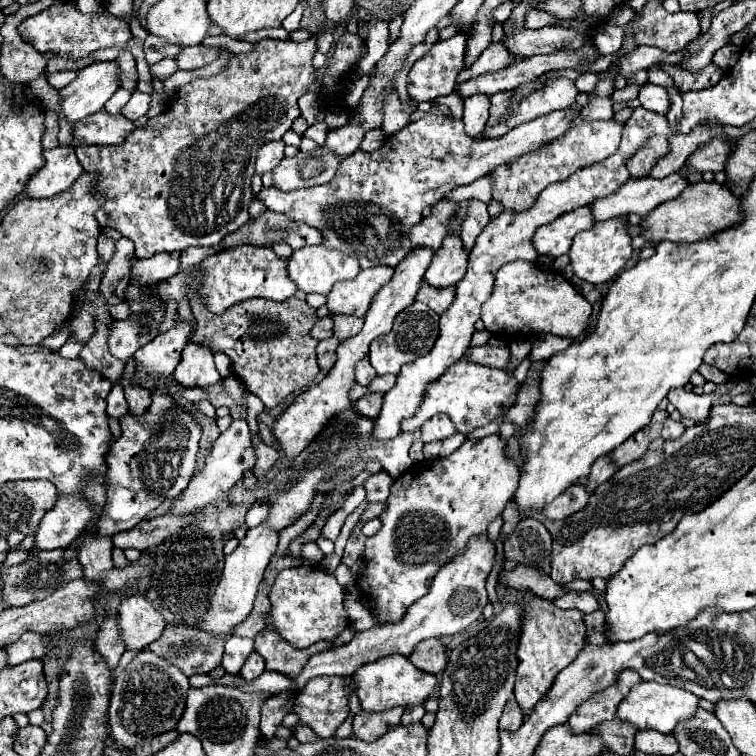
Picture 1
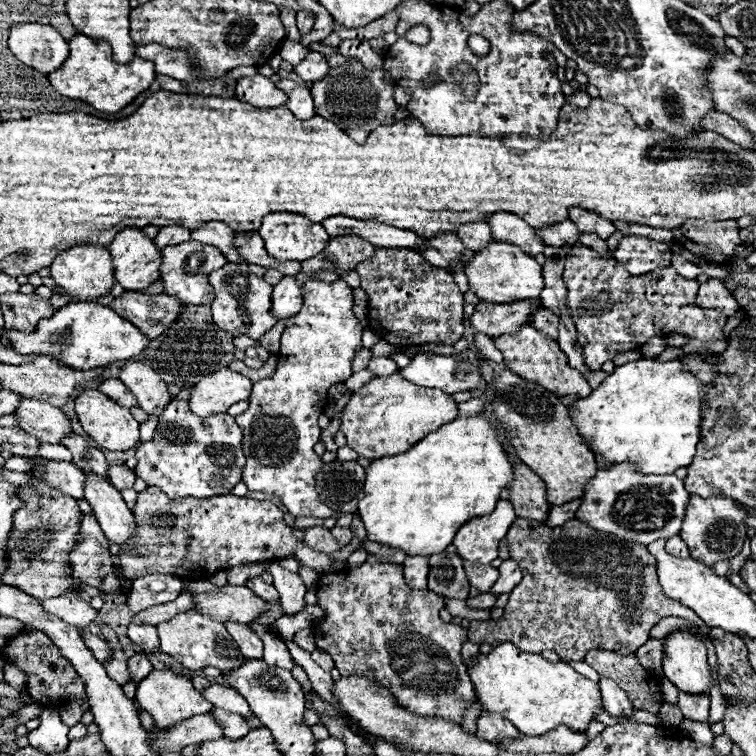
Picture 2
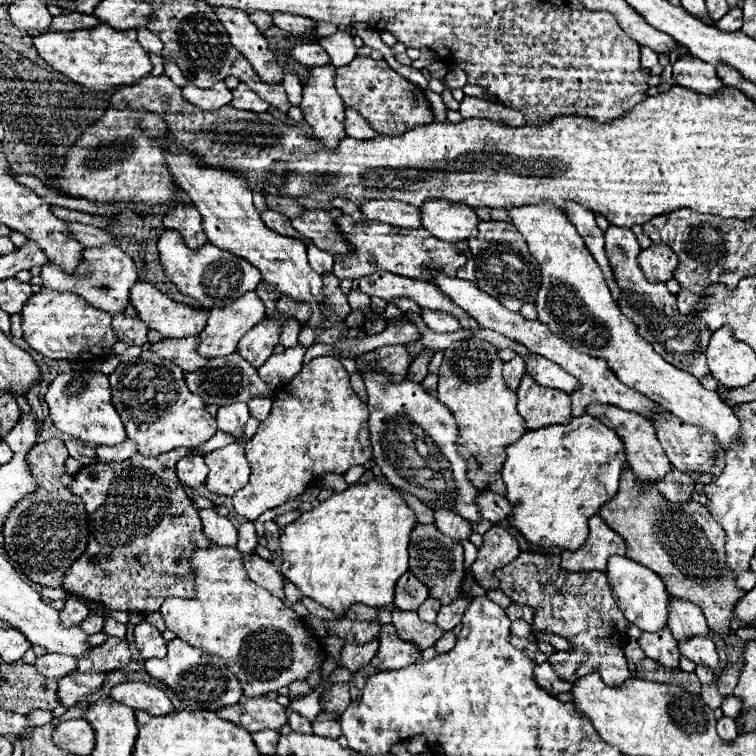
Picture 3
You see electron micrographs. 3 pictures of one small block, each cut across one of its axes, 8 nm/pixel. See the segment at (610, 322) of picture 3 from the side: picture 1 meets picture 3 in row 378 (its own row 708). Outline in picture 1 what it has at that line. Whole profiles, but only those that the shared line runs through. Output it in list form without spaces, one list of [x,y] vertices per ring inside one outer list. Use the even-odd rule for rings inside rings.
[[[640,682],[622,700],[620,710],[618,710],[618,718],[632,722],[640,730],[656,730],[662,734],[672,734],[672,730],[676,728],[676,724],[680,720],[688,720],[688,718],[696,716],[698,700],[700,698],[696,694],[682,690],[682,688],[676,688],[676,686],[658,684],[658,682]]]

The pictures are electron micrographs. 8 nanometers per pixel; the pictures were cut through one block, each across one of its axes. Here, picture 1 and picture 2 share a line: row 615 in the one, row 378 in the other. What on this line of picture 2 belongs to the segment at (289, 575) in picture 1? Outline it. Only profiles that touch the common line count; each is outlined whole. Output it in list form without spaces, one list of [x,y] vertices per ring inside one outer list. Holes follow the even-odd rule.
[[[310,280],[304,284],[304,306],[302,310],[288,318],[288,326],[280,338],[278,350],[278,368],[268,380],[260,380],[252,386],[250,406],[244,414],[236,416],[236,424],[242,428],[244,440],[242,450],[246,456],[246,468],[242,474],[244,484],[252,492],[266,492],[278,496],[284,506],[294,516],[314,516],[314,518],[330,518],[336,512],[318,500],[314,476],[322,468],[320,456],[314,452],[314,444],[320,440],[318,416],[324,412],[326,392],[330,386],[344,382],[352,376],[352,358],[354,352],[362,348],[362,332],[364,328],[358,324],[352,312],[352,288],[344,280],[336,280],[332,284],[324,284],[318,280]]]

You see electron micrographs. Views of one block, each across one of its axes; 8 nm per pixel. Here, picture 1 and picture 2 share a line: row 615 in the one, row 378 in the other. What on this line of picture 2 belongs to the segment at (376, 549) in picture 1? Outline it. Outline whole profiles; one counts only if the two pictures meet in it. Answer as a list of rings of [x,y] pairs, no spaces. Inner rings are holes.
[[[394,372],[392,376],[372,378],[360,390],[352,392],[340,430],[346,434],[348,446],[358,452],[360,458],[378,460],[406,452],[428,432],[434,432],[436,428],[456,420],[456,416],[458,402],[450,394],[434,388],[420,388]]]

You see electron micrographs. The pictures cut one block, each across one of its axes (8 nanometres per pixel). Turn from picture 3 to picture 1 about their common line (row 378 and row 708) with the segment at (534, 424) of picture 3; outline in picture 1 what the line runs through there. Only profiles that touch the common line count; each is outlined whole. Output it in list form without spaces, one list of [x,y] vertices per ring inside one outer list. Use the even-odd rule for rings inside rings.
[[[538,596],[526,598],[524,612],[526,614],[524,614],[522,638],[518,644],[518,670],[516,670],[514,696],[522,708],[524,718],[528,718],[536,702],[544,698],[544,694],[552,688],[556,674],[564,670],[570,662],[574,662],[578,652],[584,648],[586,624],[584,624],[584,614],[580,610],[566,612]]]

